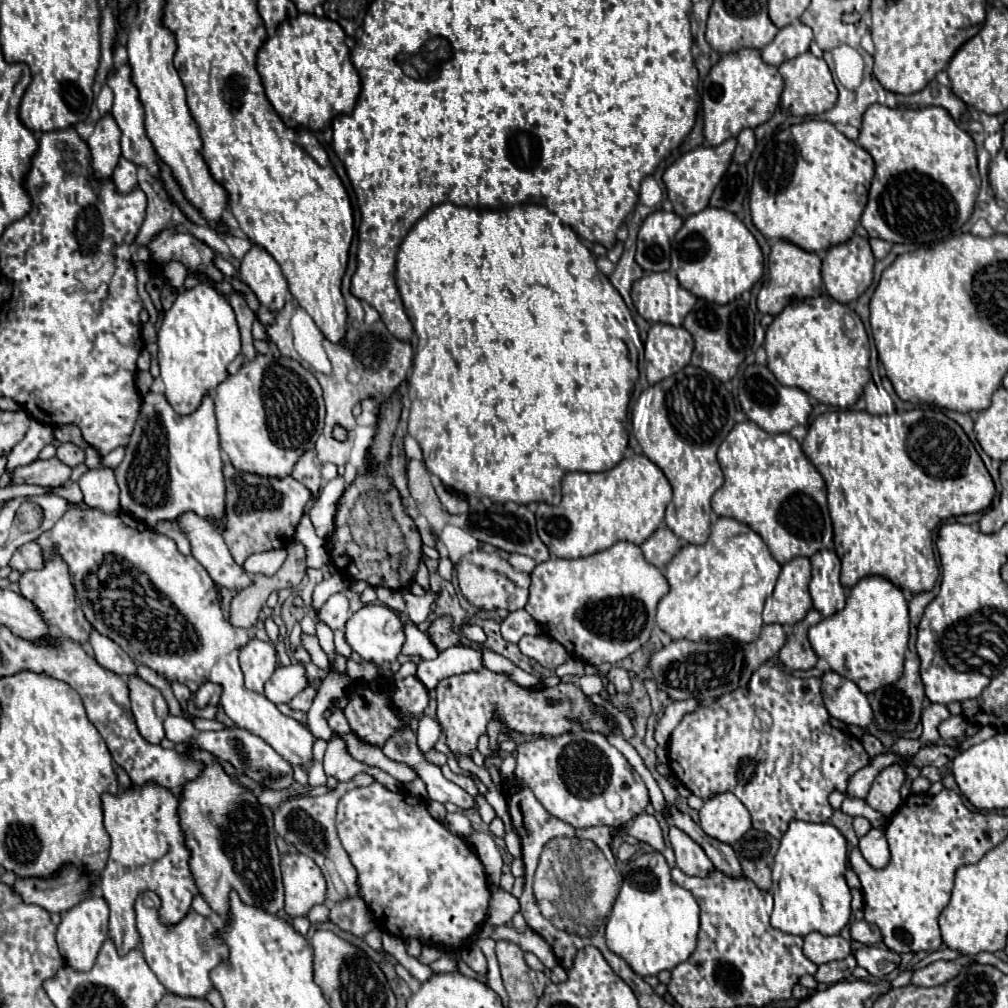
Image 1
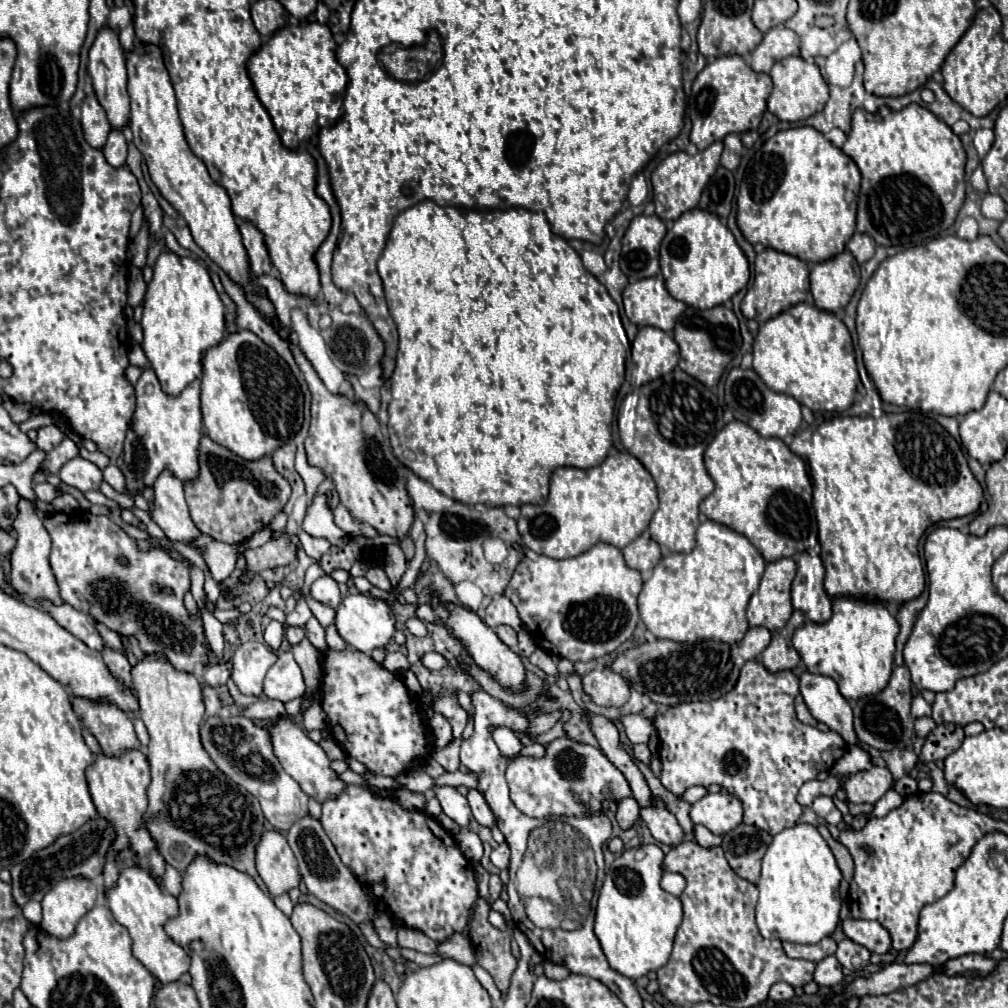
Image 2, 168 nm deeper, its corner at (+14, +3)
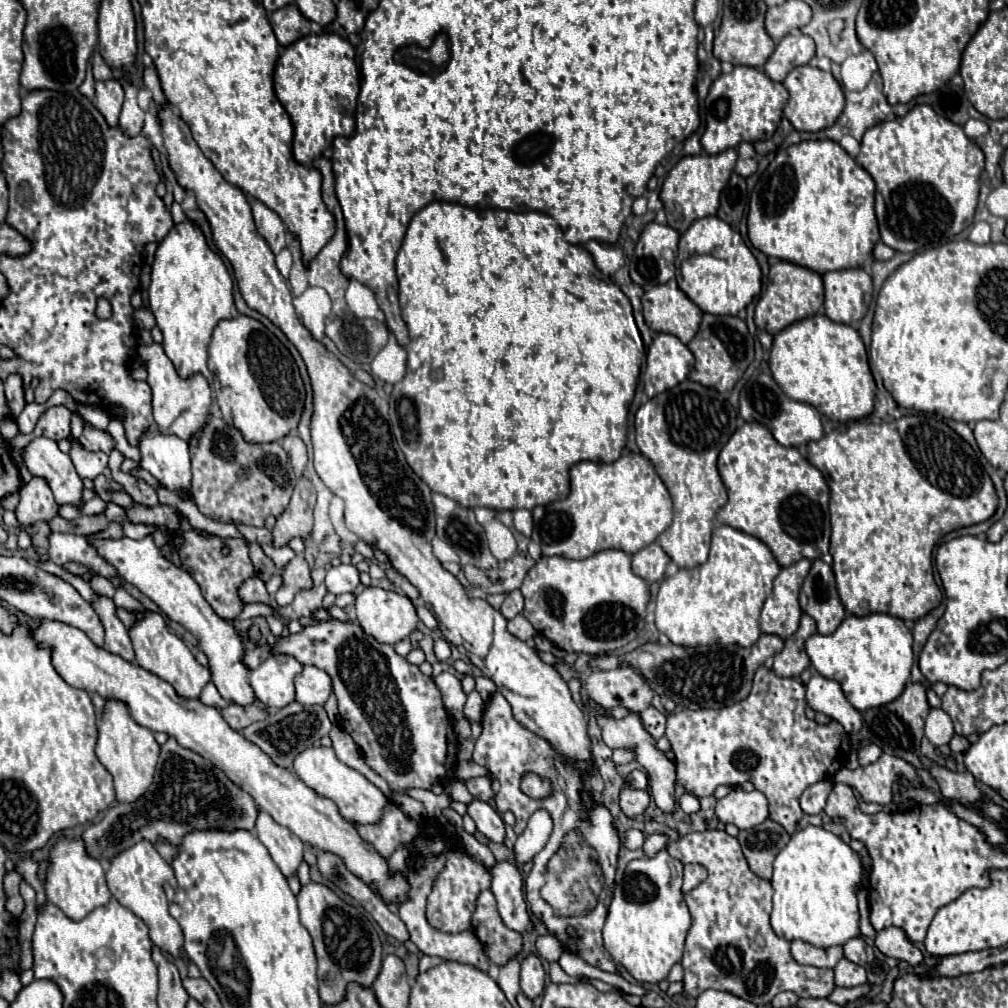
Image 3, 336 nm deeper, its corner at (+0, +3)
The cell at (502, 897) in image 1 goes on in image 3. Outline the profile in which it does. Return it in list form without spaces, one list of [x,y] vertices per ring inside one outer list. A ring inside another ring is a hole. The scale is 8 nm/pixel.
[[[540,936],[538,942],[536,942],[536,948],[538,948],[538,954],[550,962],[558,962],[558,958],[562,956],[564,952],[564,944],[556,938],[556,936]]]

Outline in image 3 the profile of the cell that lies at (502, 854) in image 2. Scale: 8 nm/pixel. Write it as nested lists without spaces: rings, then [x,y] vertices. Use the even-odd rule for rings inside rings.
[[[540,808],[540,810],[536,810],[530,816],[526,830],[516,840],[516,846],[514,846],[516,862],[522,862],[524,864],[530,858],[534,858],[546,846],[550,834],[552,834],[550,812],[544,810],[544,808]]]

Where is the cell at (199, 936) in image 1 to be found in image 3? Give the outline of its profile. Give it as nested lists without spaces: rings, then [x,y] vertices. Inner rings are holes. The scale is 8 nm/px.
[[[140,840],[128,850],[122,850],[110,860],[110,870],[106,872],[108,888],[112,896],[126,908],[130,908],[144,924],[150,928],[150,940],[160,946],[164,952],[172,956],[180,956],[182,950],[182,930],[178,922],[168,912],[168,898],[164,892],[166,880],[170,880],[170,866],[168,862],[156,852],[154,844],[148,840]]]

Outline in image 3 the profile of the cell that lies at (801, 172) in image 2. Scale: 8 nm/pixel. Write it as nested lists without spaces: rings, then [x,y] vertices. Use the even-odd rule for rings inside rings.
[[[808,140],[778,150],[776,158],[758,178],[748,212],[748,238],[754,248],[766,256],[804,266],[816,274],[844,268],[862,268],[872,258],[874,246],[880,242],[878,222],[874,214],[874,180],[832,140]]]

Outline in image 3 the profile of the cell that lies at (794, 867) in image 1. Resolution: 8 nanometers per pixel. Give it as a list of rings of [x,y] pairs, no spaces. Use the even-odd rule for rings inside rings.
[[[806,826],[792,834],[790,842],[778,852],[774,860],[774,908],[770,914],[772,930],[786,940],[802,940],[816,948],[830,948],[834,944],[844,944],[850,938],[860,936],[858,930],[858,898],[856,888],[862,878],[862,862],[858,852],[854,852],[848,844],[844,844],[832,832],[820,826]]]

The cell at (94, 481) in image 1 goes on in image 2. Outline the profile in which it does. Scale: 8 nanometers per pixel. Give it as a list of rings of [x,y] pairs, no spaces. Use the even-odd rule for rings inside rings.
[[[80,456],[72,458],[72,462],[64,464],[64,468],[60,470],[60,480],[68,486],[78,488],[80,492],[90,492],[90,490],[100,490],[102,484],[102,470],[92,464],[90,460],[84,460]]]

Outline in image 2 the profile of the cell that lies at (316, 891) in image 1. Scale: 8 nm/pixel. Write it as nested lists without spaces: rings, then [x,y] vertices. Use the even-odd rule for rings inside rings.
[[[266,832],[256,846],[256,868],[268,892],[280,896],[300,886],[300,870],[284,834]]]

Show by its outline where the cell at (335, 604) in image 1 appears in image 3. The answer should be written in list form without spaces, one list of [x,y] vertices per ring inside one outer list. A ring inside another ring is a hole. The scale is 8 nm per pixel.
[[[340,564],[328,570],[326,574],[326,586],[332,594],[344,594],[354,592],[360,584],[360,572],[354,564]]]

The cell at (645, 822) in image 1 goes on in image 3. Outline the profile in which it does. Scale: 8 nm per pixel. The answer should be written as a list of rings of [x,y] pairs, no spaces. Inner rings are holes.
[[[624,784],[624,788],[620,790],[620,808],[628,818],[644,814],[648,808],[648,802],[650,802],[650,796],[646,790],[636,790],[628,784]]]

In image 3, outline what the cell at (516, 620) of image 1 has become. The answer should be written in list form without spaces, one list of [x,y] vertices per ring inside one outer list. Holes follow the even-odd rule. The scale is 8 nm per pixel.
[[[514,590],[514,592],[508,592],[506,594],[506,600],[504,600],[504,604],[502,604],[502,608],[500,608],[500,612],[504,614],[504,618],[514,618],[516,614],[520,614],[524,610],[524,598],[522,598],[522,594],[520,594],[520,590]]]

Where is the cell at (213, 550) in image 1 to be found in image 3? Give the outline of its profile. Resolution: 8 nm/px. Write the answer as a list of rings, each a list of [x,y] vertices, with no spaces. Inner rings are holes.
[[[148,428],[138,438],[140,466],[158,478],[168,490],[190,488],[190,446],[174,434]]]

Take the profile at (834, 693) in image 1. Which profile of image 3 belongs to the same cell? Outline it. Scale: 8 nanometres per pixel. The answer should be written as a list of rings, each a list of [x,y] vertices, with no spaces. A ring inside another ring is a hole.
[[[820,674],[812,676],[806,684],[806,702],[814,712],[832,716],[846,732],[858,732],[858,728],[862,728],[862,714],[848,704],[842,688],[838,688],[834,680],[826,680]]]

